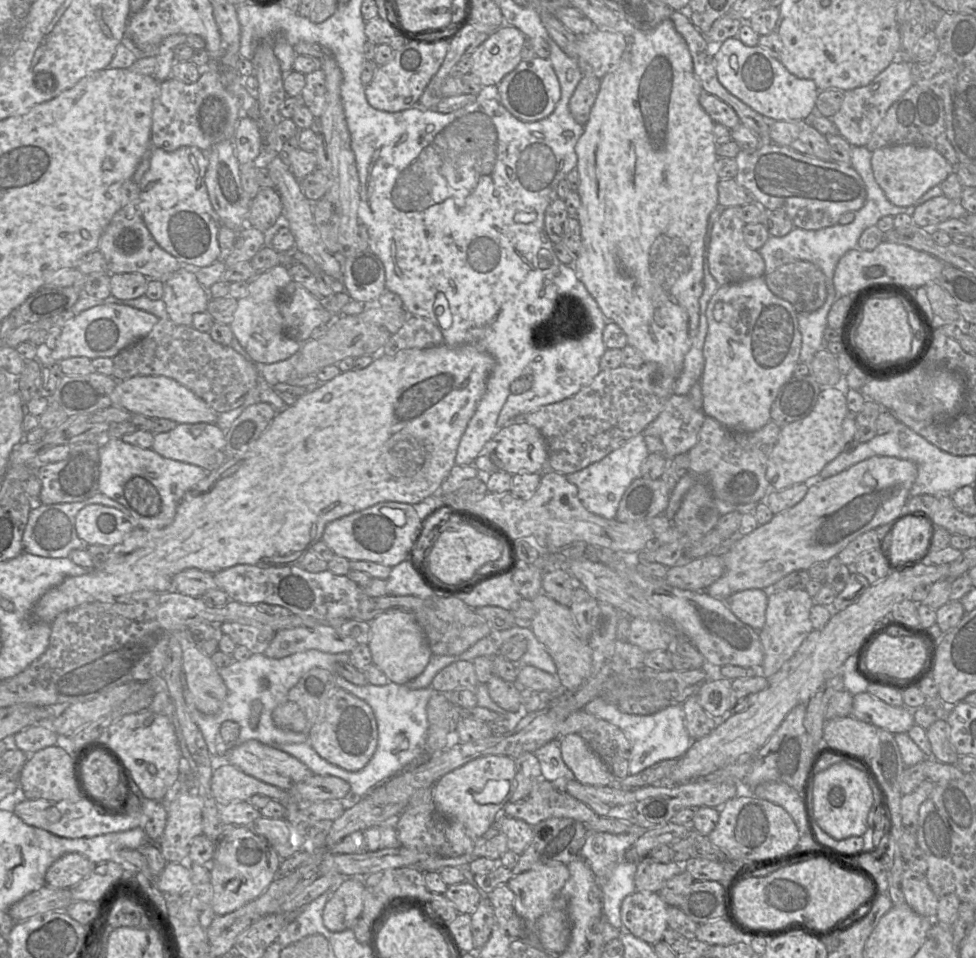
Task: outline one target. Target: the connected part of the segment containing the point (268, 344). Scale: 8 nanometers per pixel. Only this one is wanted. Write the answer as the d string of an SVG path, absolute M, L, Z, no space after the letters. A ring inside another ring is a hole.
M276 265L256 278L250 279L246 294L237 300L230 328L253 363L272 364L283 361L301 348L302 344L285 332L283 317L278 306L282 289L291 281L288 267Z

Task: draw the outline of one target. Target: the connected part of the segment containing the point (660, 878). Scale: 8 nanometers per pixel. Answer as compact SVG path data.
M647 856L637 864L634 877L636 891L658 893L669 879L682 871L683 864L674 861L660 863Z

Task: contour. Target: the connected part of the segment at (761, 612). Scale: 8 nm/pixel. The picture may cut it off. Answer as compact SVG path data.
M746 589L733 593L726 601L738 619L759 632L766 621L768 598L766 589Z

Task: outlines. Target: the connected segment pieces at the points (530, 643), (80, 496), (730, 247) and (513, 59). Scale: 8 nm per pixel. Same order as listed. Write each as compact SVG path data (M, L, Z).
M513 626L500 633L511 632L512 637L523 636L527 640L527 650L518 664L531 665L545 672L556 675L557 667L545 646L536 638L531 628Z
M79 442L70 446L68 456L58 462L48 463L37 470L41 481L39 504L60 504L81 502L91 498L98 491L100 474L99 443Z
M738 207L724 208L712 226L707 259L710 273L719 287L766 275L765 263L761 254L751 249L744 239L744 226L745 223L738 217Z
M504 24L473 51L470 73L476 75L483 86L498 85L522 61L521 51L526 42L527 38L519 29Z

